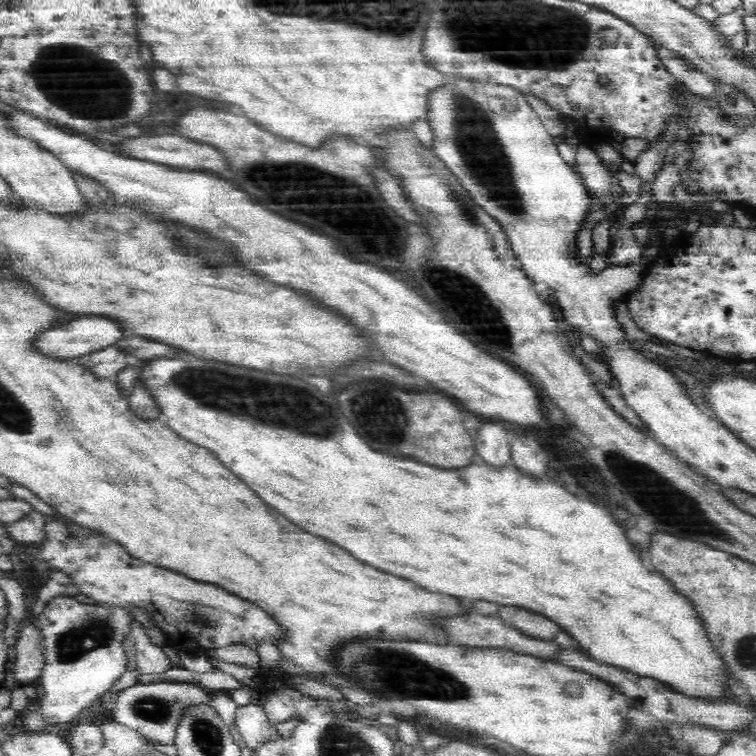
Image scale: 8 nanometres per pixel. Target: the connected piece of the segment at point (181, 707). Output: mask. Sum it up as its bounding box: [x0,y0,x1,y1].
[108,680,212,746]

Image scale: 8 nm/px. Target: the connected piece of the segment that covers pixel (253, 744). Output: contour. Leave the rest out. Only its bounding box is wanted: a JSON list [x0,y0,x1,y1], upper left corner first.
[234,704,270,750]

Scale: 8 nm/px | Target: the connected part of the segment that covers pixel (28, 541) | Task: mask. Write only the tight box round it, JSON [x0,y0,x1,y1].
[4,511,48,548]

